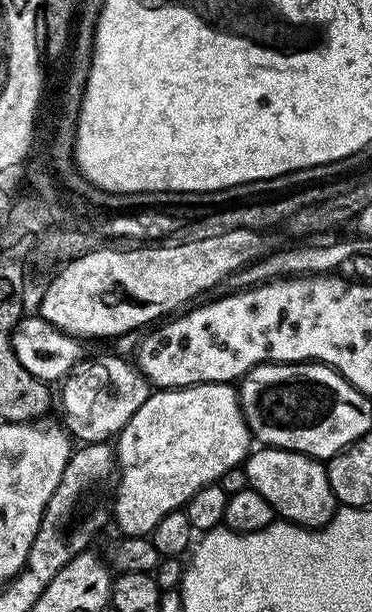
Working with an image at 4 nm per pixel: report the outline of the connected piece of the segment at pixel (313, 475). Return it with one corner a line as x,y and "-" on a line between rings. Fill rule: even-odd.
261,445
249,453
242,465
249,487
256,490
273,509
274,514
283,521
304,526
307,530
319,530
336,514
338,503
334,488
330,488
328,467
321,459
293,450
283,450
277,446

